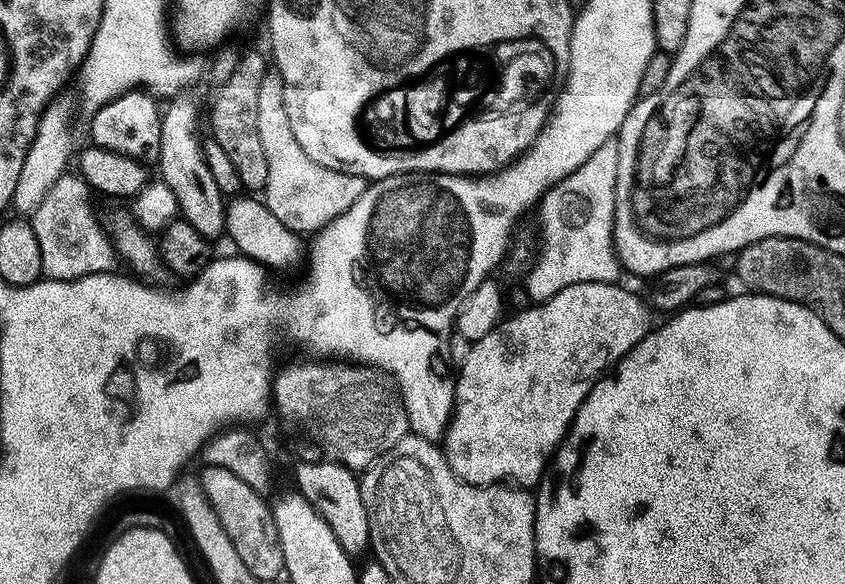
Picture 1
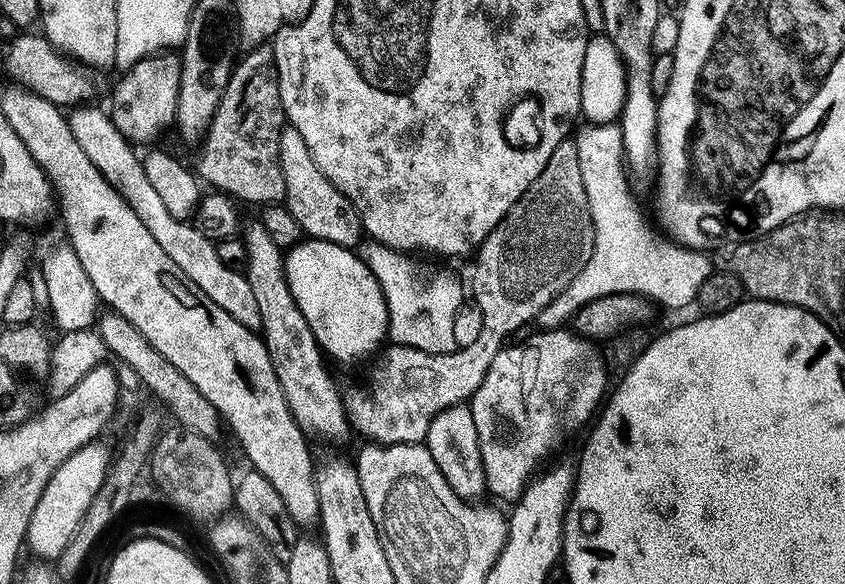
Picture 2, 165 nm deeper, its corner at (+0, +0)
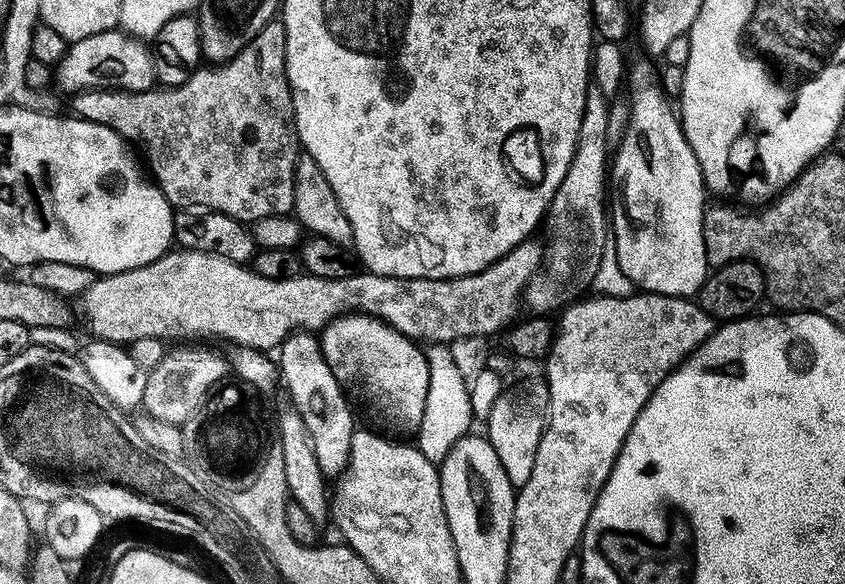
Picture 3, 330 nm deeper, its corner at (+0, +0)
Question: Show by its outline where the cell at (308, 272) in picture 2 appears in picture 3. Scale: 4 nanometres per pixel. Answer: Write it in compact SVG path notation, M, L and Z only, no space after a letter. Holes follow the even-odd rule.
M345 314L336 317L324 327L319 341L334 378L338 378L345 393L357 392L372 407L373 414L382 423L389 424L392 428L401 428L402 431L410 432L410 434L417 431L422 422L427 387L430 384L430 370L425 349L417 341L409 340L401 332L385 324L379 316L367 314Z

